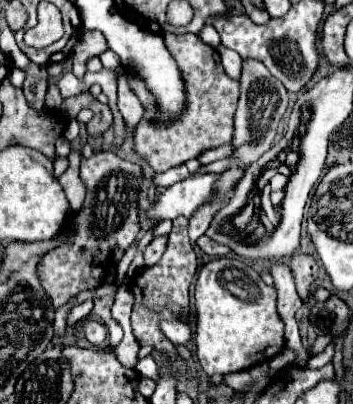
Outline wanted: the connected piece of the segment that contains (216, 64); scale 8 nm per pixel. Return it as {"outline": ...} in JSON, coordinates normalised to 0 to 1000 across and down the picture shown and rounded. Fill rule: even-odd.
{"outline":[[[467,82],[467,116],[479,121],[484,141],[501,151],[513,171],[513,191],[524,200],[524,235],[530,255],[513,275],[513,295],[496,290],[490,300],[456,304],[450,295],[405,295],[388,314],[377,374],[405,389],[439,428],[473,423],[484,413],[518,408],[535,394],[564,389],[575,374],[643,359],[660,334],[660,285],[677,245],[677,200],[654,196],[632,161],[620,131],[581,111],[558,87],[490,87]]]}

